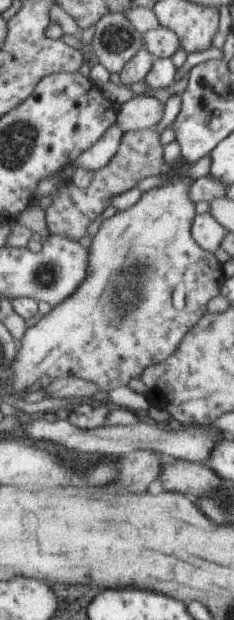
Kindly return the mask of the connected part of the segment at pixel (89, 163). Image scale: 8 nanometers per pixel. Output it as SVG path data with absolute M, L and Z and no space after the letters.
M118 125L112 127L98 144L87 149L82 156L78 156L78 159L75 159L76 169L82 167L82 169L94 171L95 173L102 169L118 151L123 133L123 129Z

